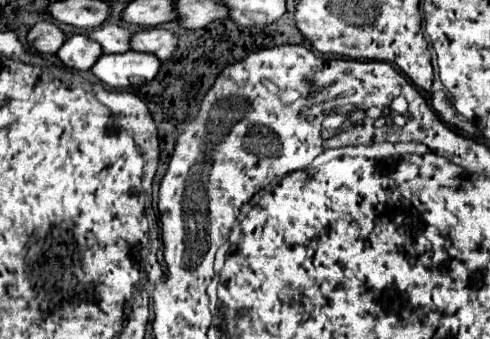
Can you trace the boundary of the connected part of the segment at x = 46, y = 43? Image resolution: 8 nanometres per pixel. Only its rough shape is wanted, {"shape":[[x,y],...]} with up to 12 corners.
{"shape":[[52,20],[28,32],[30,48],[56,54],[66,34]]}

